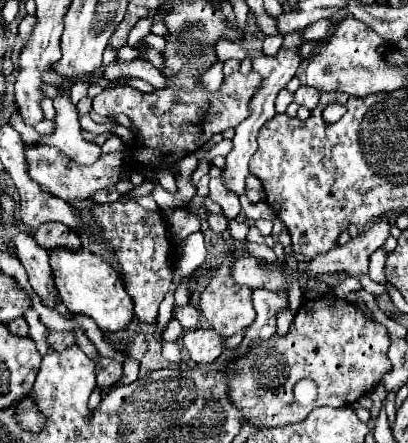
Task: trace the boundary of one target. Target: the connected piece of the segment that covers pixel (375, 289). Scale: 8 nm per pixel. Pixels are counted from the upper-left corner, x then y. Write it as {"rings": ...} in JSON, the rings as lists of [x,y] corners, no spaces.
{"rings":[[[362,275],[357,277],[364,289],[372,295],[388,294],[388,290],[381,284],[378,284],[370,279],[368,275]]]}

